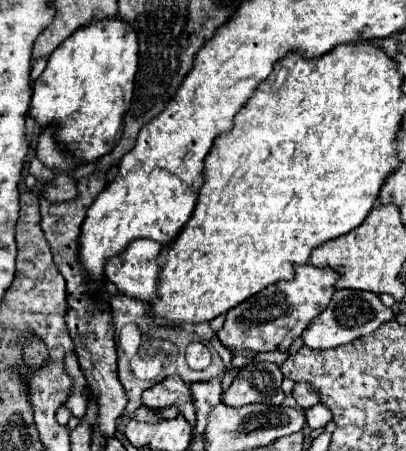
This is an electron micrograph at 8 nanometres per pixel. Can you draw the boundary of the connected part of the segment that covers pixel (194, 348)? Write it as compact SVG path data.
M190 343L186 347L186 361L192 369L206 369L210 365L212 357L204 343Z

